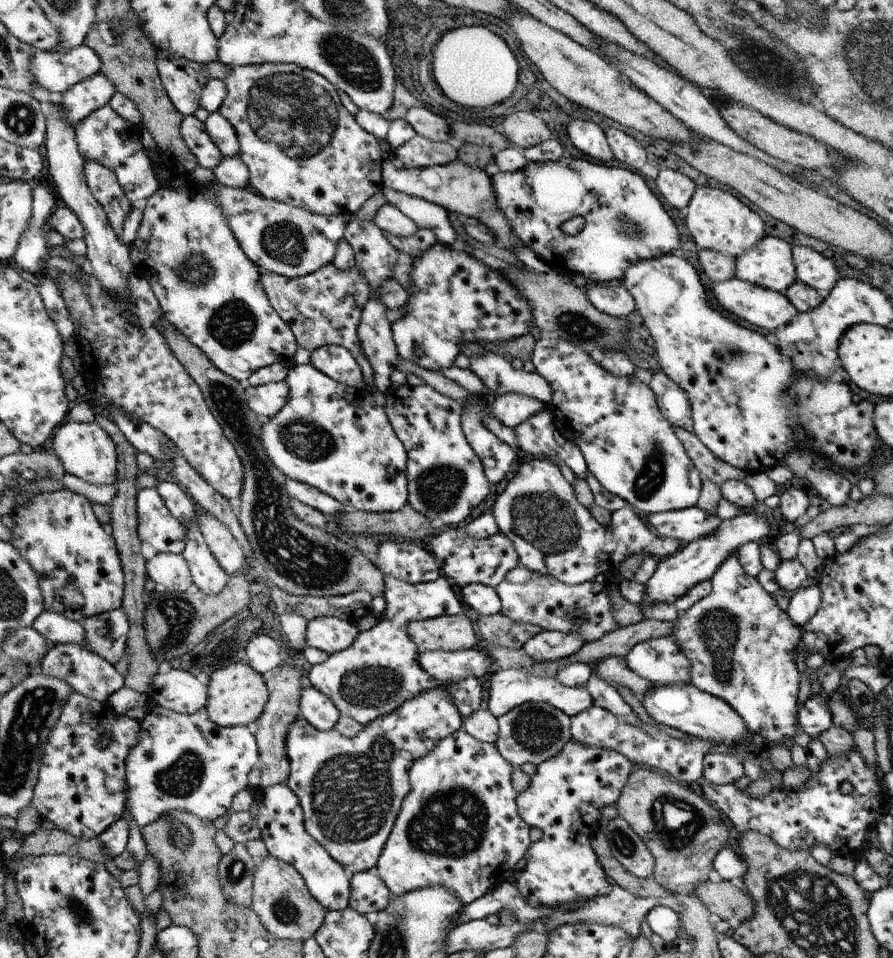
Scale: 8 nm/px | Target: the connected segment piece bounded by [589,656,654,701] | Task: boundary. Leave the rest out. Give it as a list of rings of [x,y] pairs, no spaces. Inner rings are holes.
[[[608,656],[598,660],[589,668],[589,673],[598,674],[600,678],[604,678],[604,682],[610,684],[614,690],[618,690],[620,686],[628,688],[640,701],[644,692],[654,688],[650,681],[632,672],[622,656]]]

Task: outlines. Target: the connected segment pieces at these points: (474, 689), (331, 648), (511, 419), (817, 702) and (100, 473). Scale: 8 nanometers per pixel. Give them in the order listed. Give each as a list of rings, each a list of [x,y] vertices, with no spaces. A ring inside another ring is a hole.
[[[468,677],[460,682],[452,681],[445,685],[448,688],[448,696],[452,696],[452,702],[460,712],[462,722],[480,708],[480,704],[482,704],[482,687],[479,679]]]
[[[320,616],[307,623],[306,642],[308,647],[320,649],[331,655],[352,648],[358,633],[356,625],[351,622]]]
[[[504,393],[490,402],[491,417],[508,428],[516,427],[534,414],[549,409],[548,405],[531,396],[520,393]]]
[[[811,695],[799,708],[799,726],[813,739],[818,738],[822,732],[826,732],[833,725],[832,714],[828,712],[830,708],[826,706],[826,702],[822,695]]]
[[[64,421],[50,441],[54,454],[62,460],[66,473],[82,478],[88,484],[112,484],[116,482],[119,466],[119,453],[114,438],[96,421],[80,423]]]

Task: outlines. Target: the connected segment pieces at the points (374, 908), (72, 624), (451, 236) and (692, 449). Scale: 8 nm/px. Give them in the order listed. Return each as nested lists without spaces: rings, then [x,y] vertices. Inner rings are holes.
[[[374,870],[357,872],[350,876],[351,900],[348,906],[360,914],[380,912],[390,904],[390,890]]]
[[[42,611],[38,620],[32,623],[32,628],[47,637],[51,644],[80,644],[87,648],[87,634],[83,625],[73,620],[68,620],[62,614]]]
[[[384,187],[381,193],[388,204],[398,208],[412,222],[419,227],[430,228],[436,234],[436,240],[440,244],[453,247],[461,245],[461,240],[448,221],[449,211],[445,208],[404,192],[396,192],[392,188]]]
[[[674,426],[674,432],[680,438],[680,444],[684,446],[689,460],[692,460],[692,463],[698,468],[702,480],[709,479],[718,486],[731,479],[743,481],[746,472],[716,458],[694,433],[678,426]]]

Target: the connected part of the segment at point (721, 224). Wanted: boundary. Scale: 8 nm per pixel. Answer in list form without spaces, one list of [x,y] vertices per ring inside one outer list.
[[[696,185],[694,194],[684,209],[686,226],[700,249],[709,249],[736,259],[767,236],[762,218],[744,202],[726,190]]]

